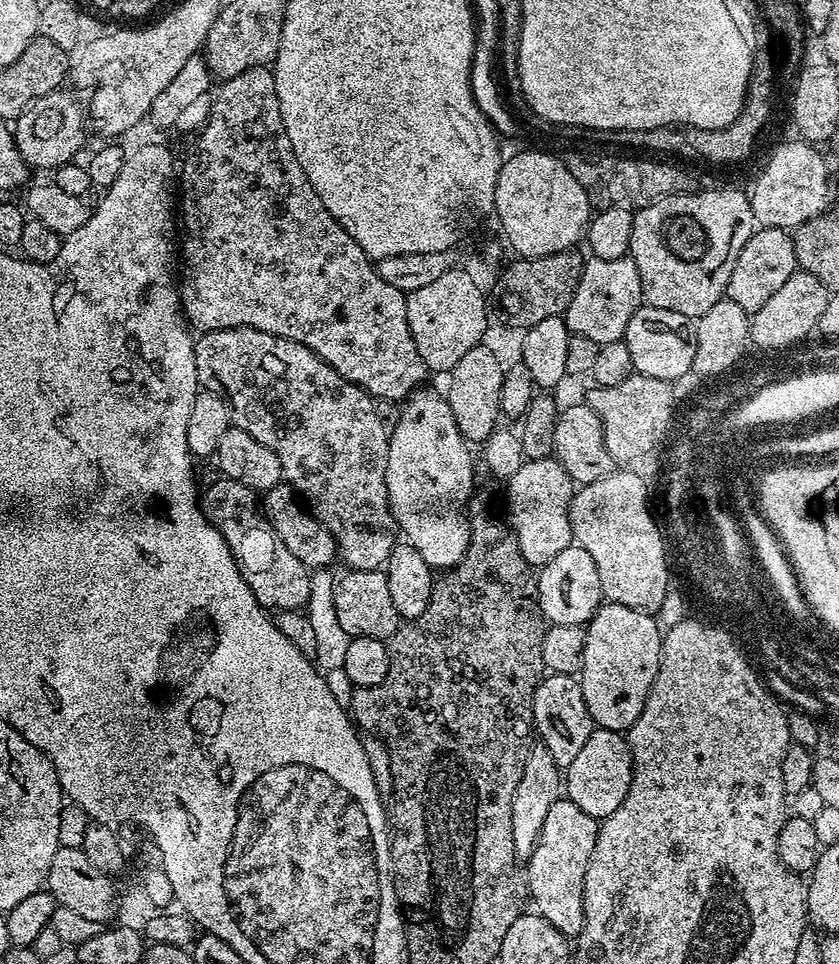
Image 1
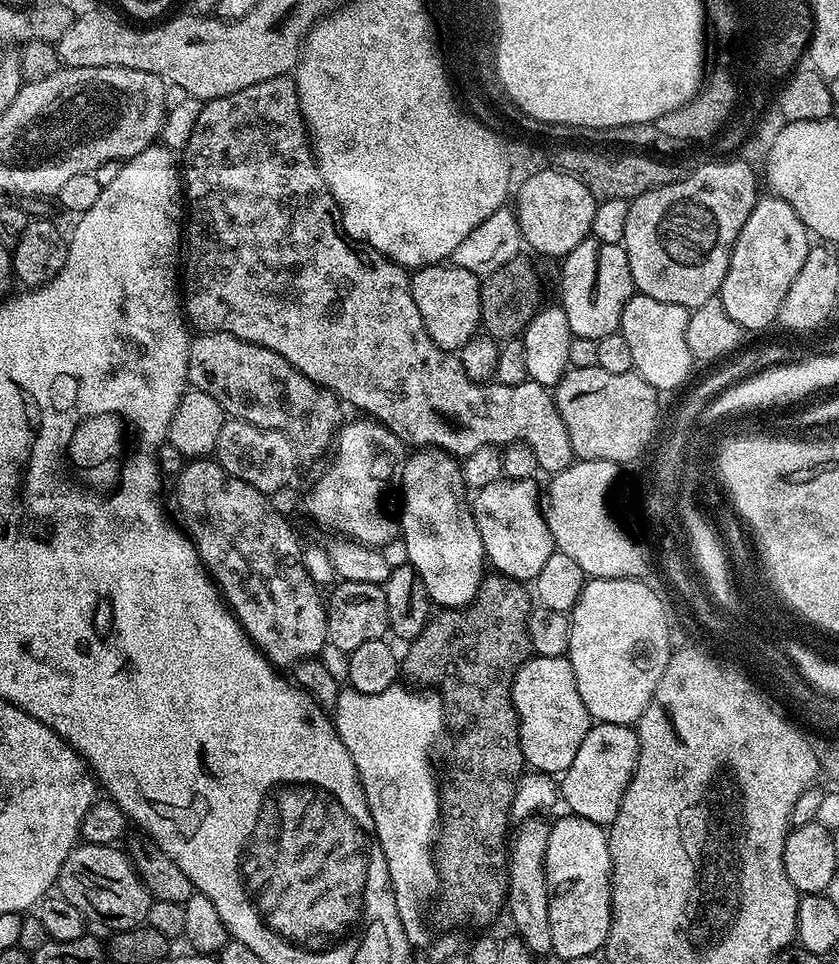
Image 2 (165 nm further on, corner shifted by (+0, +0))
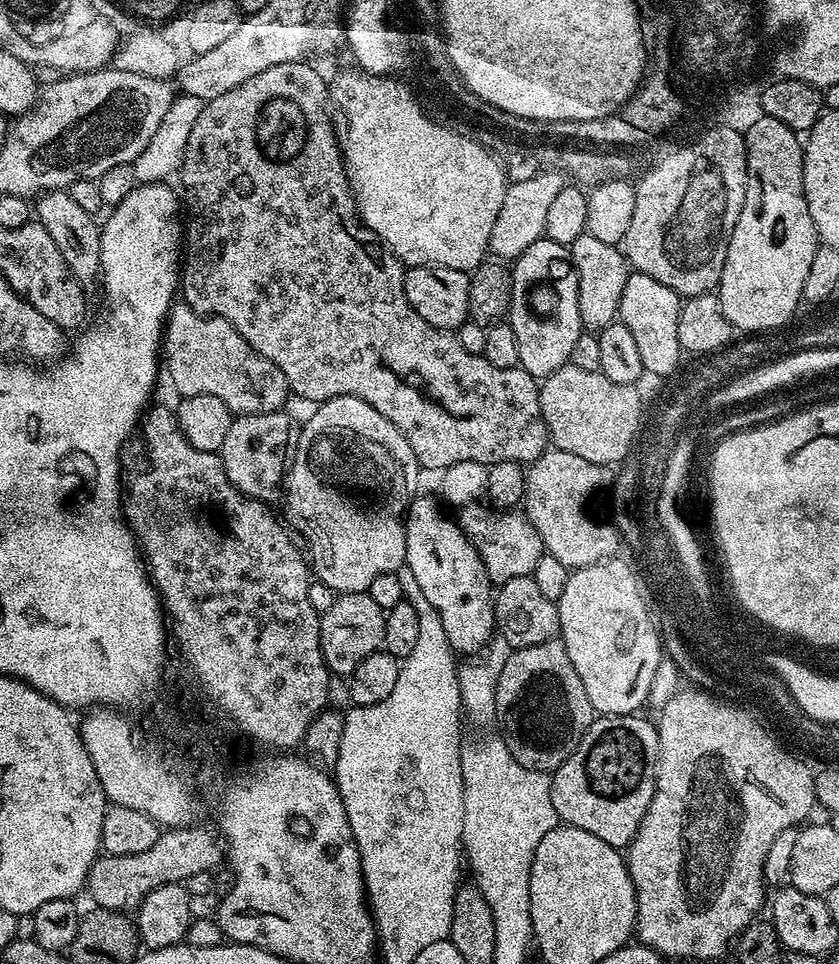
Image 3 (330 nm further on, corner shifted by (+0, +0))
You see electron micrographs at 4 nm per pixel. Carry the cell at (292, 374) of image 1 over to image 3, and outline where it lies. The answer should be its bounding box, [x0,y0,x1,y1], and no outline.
[162,302,290,414]

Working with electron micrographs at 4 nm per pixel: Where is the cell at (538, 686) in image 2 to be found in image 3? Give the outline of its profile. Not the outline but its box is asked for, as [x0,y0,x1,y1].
[496,640,593,774]

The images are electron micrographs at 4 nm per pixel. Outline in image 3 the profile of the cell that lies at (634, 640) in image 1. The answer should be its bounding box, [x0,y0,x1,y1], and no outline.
[558,558,662,716]

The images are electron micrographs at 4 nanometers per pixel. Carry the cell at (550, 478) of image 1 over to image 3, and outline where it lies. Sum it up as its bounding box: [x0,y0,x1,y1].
[458,502,545,585]

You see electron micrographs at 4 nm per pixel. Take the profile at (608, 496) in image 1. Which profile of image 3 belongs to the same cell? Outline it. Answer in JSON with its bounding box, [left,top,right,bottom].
[522,450,618,570]

